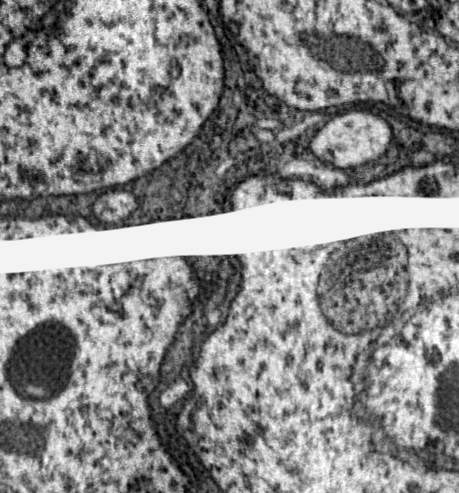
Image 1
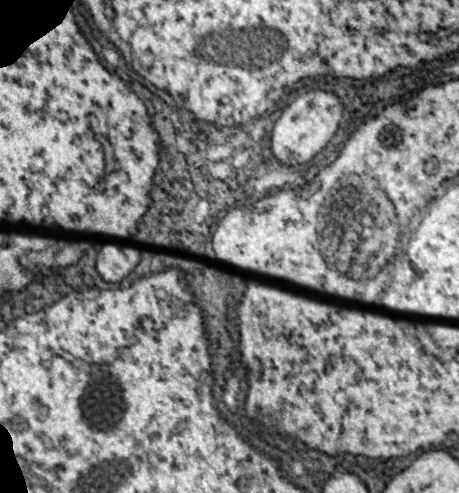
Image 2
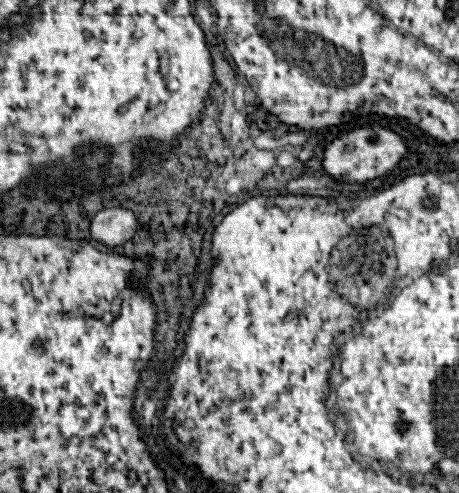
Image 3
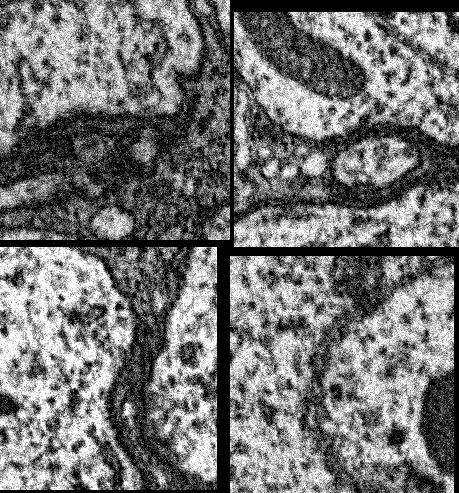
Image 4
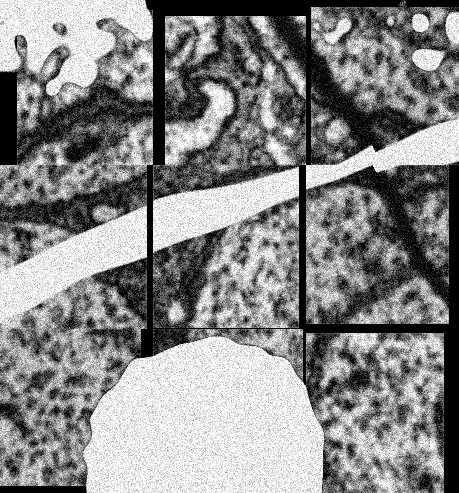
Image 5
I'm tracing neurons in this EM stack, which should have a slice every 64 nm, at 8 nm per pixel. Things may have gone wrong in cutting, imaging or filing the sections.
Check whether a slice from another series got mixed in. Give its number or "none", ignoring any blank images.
none

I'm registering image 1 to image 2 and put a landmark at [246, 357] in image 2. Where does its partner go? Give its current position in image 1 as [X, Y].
[189, 378]

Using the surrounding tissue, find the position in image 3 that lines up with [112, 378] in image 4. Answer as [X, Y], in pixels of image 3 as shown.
[125, 381]

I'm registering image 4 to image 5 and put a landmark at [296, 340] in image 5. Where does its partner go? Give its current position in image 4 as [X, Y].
[277, 349]

